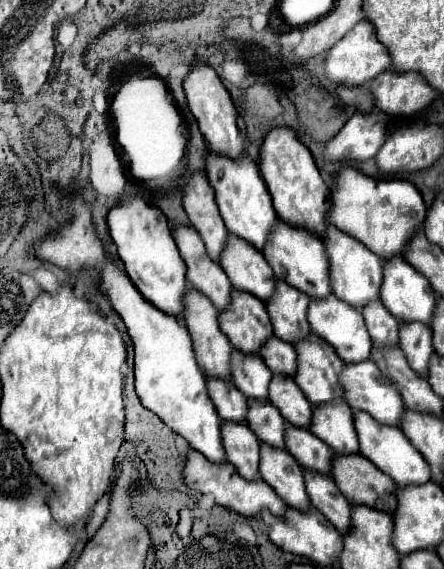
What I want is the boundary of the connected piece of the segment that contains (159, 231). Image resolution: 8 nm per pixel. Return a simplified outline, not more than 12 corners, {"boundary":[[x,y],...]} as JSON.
{"boundary":[[130,197],[108,213],[134,287],[180,319],[186,265],[166,215]]}

